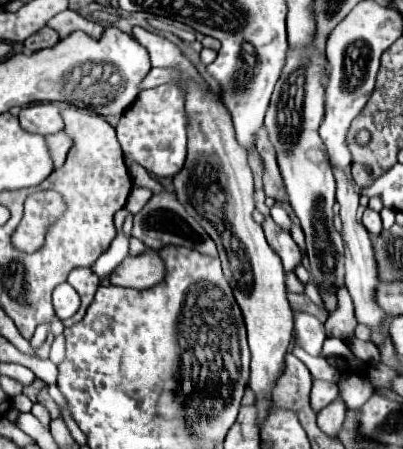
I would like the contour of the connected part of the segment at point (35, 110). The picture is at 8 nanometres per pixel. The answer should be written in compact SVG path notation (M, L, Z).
M52 102L32 104L32 106L22 108L18 114L18 120L20 120L20 126L24 130L28 130L30 134L48 136L48 134L56 134L64 128L60 110Z

